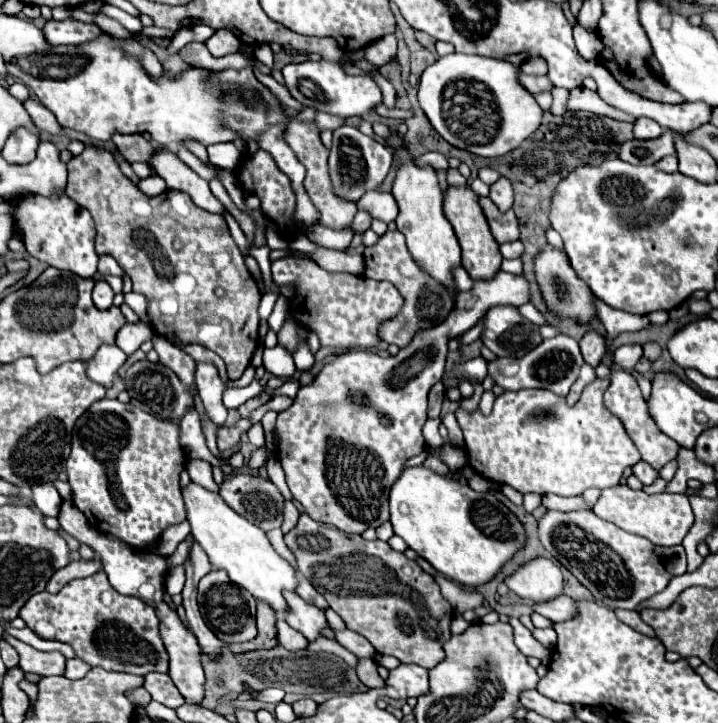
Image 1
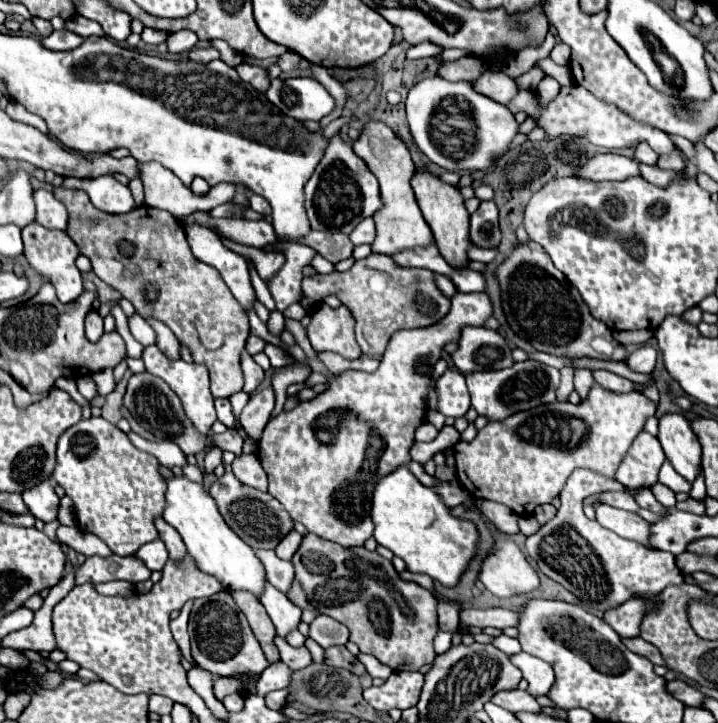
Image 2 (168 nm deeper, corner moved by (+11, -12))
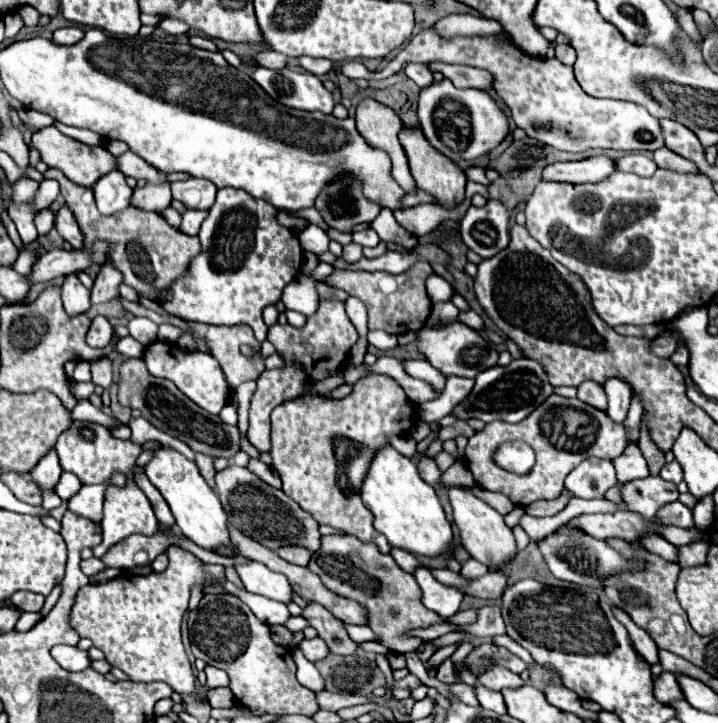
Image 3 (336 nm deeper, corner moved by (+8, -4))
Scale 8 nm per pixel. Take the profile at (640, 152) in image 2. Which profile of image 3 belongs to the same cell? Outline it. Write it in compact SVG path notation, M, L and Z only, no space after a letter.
M658 148L658 150L652 154L652 158L654 158L654 162L658 164L658 168L668 168L668 170L682 172L682 174L686 174L686 172L692 172L692 174L700 172L694 162L690 162L690 160L678 156L678 154L674 154L674 152L668 150L668 148Z

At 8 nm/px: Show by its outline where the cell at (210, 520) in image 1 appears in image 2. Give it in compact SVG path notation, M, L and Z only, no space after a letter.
M173 476L167 480L167 508L163 512L163 520L173 526L185 546L189 556L195 560L197 568L205 574L215 576L225 590L245 590L251 592L253 596L261 596L265 592L265 584L267 584L267 572L261 564L261 560L257 558L255 550L245 544L221 518L215 500L207 494L207 490L201 484L195 484L191 480L187 480L185 476Z

